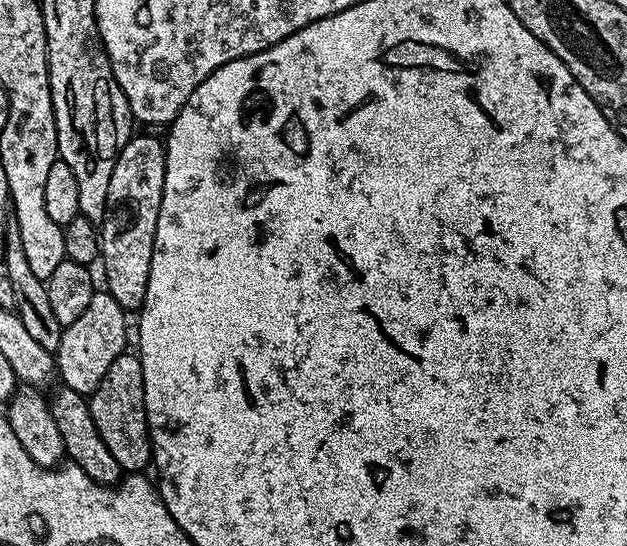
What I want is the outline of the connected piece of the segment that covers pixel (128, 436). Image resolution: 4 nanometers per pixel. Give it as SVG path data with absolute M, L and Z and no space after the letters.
M126 350L111 362L111 367L107 369L107 374L103 374L103 382L99 382L93 395L88 397L91 418L95 418L95 430L99 430L99 438L111 450L115 462L119 462L122 473L141 474L146 471L145 467L150 467L153 459L153 444L149 441L149 423L147 422L147 410L145 409L145 395L143 394L143 366L140 355L131 354Z

